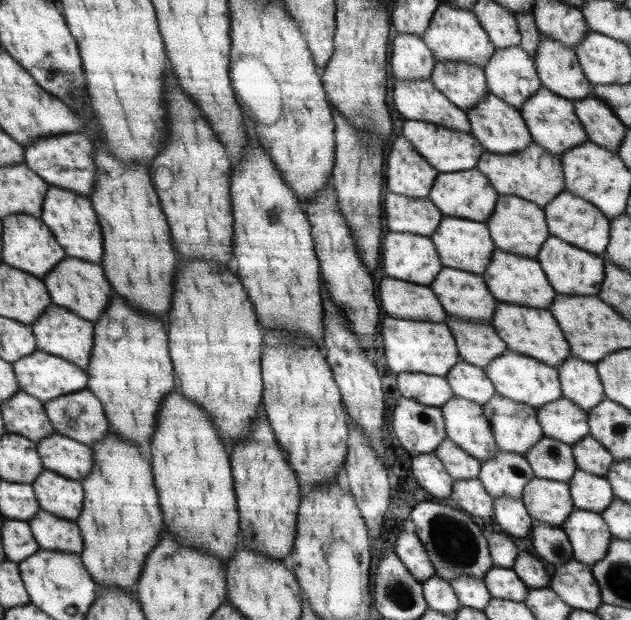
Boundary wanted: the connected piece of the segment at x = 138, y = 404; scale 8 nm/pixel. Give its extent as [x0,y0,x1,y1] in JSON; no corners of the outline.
[86,293,176,451]

